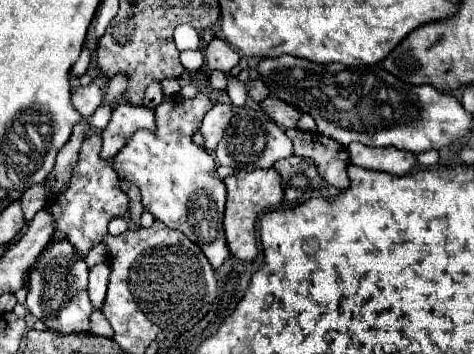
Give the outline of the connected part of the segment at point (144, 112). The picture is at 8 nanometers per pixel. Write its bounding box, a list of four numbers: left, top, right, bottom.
[102,104,154,160]

